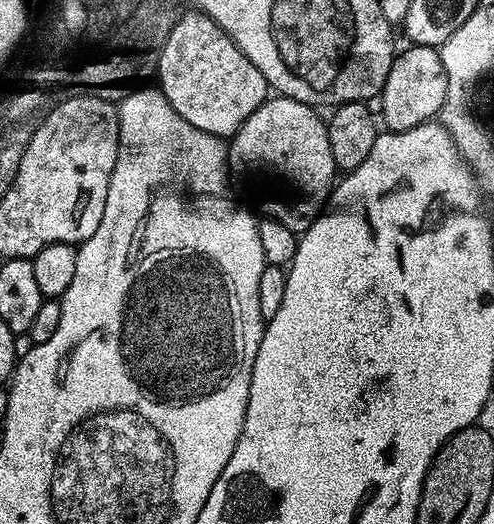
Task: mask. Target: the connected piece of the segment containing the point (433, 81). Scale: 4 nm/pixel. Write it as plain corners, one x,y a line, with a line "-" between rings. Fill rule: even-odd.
406,45
403,51
401,48
395,54
392,69
388,69
388,81
384,81
382,86
381,122
388,131
407,131
413,127
421,127
437,116
449,96
448,77
444,73
441,50
437,47

